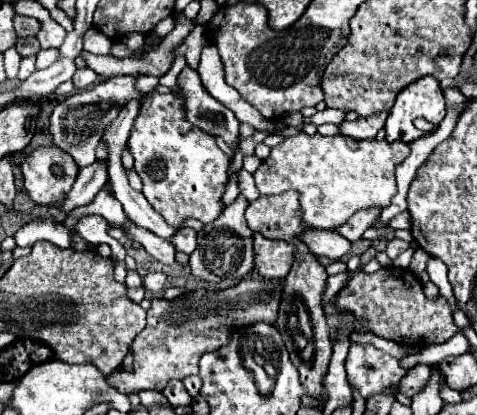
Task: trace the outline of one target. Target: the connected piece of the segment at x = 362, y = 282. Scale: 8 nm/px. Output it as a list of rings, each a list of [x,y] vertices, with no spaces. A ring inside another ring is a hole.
[[[381,267],[375,273],[359,271],[337,295],[335,307],[339,313],[351,313],[355,321],[363,319],[369,333],[407,347],[423,349],[433,343],[445,343],[453,335],[461,333],[453,321],[453,307],[447,299],[443,295],[437,295],[435,299],[425,297],[423,283],[409,269],[403,271],[397,267]]]

